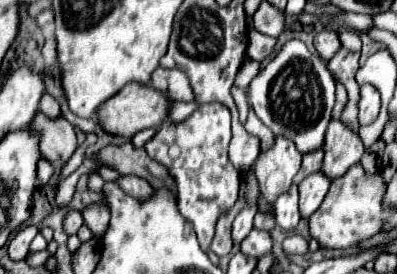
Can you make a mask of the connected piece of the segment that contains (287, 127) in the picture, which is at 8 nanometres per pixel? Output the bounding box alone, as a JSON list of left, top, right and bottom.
[249,40,335,154]

